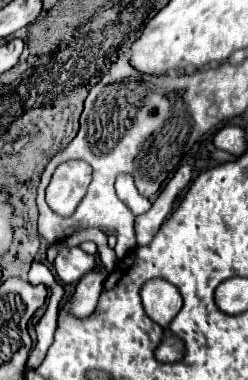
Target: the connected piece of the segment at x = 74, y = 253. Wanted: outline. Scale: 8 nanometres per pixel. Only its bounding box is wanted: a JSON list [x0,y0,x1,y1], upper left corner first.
[54,247,96,285]

